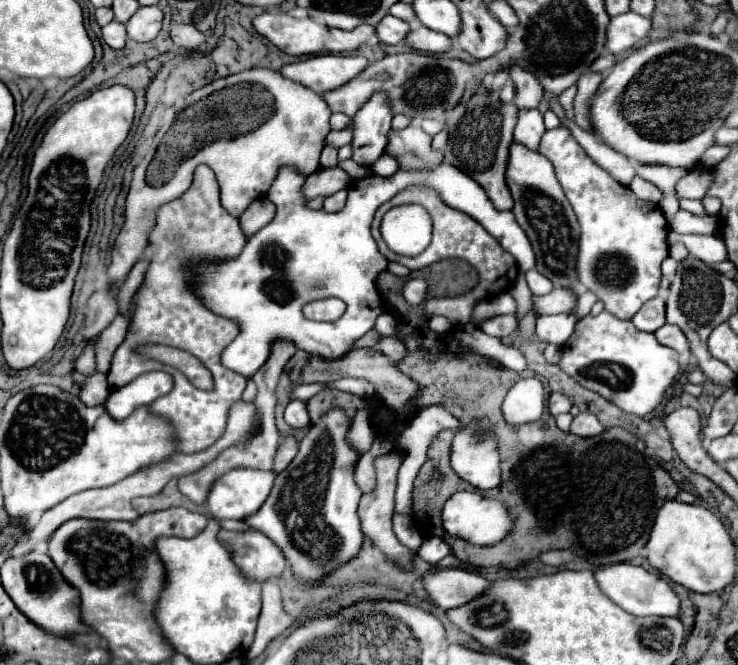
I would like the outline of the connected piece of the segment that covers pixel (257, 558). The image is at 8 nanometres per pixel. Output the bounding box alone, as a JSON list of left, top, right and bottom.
[217,529,286,583]

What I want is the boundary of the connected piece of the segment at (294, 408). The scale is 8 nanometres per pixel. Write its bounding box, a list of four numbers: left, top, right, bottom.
[284,401,310,429]

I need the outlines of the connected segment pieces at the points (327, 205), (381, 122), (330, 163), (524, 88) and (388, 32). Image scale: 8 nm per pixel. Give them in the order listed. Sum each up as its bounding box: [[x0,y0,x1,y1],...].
[[323,189,347,213],[352,93,392,167],[320,145,338,167],[510,67,544,111],[376,15,410,45]]

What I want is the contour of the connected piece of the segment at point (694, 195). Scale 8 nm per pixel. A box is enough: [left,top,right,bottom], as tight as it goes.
[676,169,712,199]

